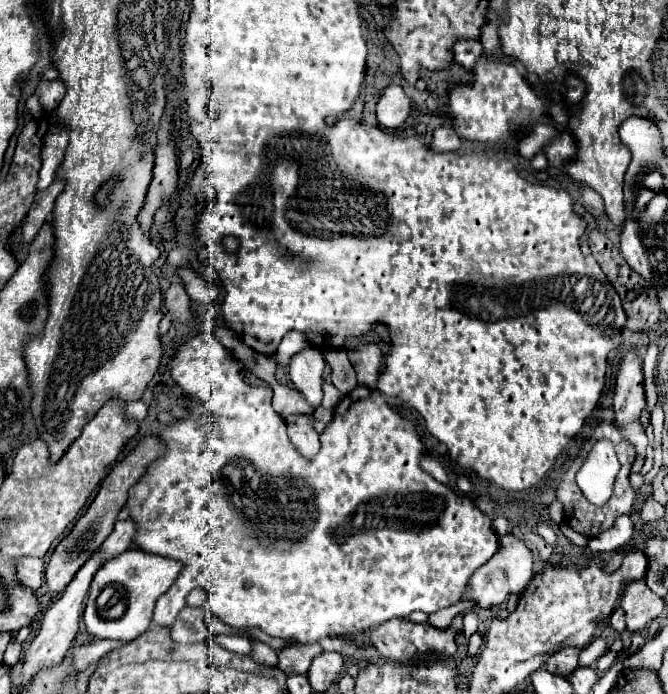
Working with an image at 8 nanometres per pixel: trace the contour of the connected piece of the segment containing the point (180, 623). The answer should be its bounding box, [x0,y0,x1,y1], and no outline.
[171,608,209,644]

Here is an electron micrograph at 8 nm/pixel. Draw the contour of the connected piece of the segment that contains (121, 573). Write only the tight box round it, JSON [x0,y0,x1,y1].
[83,550,183,642]

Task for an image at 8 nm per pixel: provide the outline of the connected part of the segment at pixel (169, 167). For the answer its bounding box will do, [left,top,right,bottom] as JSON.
[139,142,177,232]

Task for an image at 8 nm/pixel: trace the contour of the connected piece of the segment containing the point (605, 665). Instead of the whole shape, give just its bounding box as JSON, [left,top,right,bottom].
[597,640,623,672]

